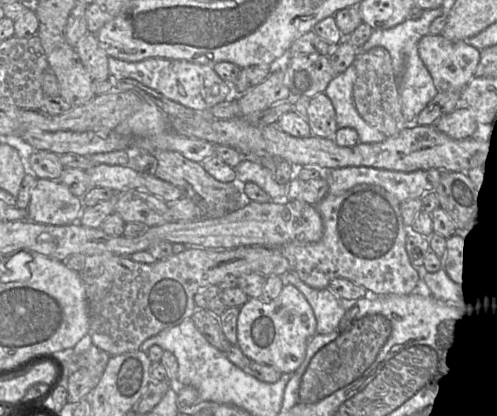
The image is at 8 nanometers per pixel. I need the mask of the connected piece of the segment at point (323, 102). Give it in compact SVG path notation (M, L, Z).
M323 92L310 99L307 109L312 135L333 138L338 130L336 113L330 98Z

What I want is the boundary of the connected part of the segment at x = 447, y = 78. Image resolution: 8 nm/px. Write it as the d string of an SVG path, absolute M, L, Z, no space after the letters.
M442 34L422 37L418 52L438 92L463 90L475 76L480 61L480 50L466 41L451 41Z

